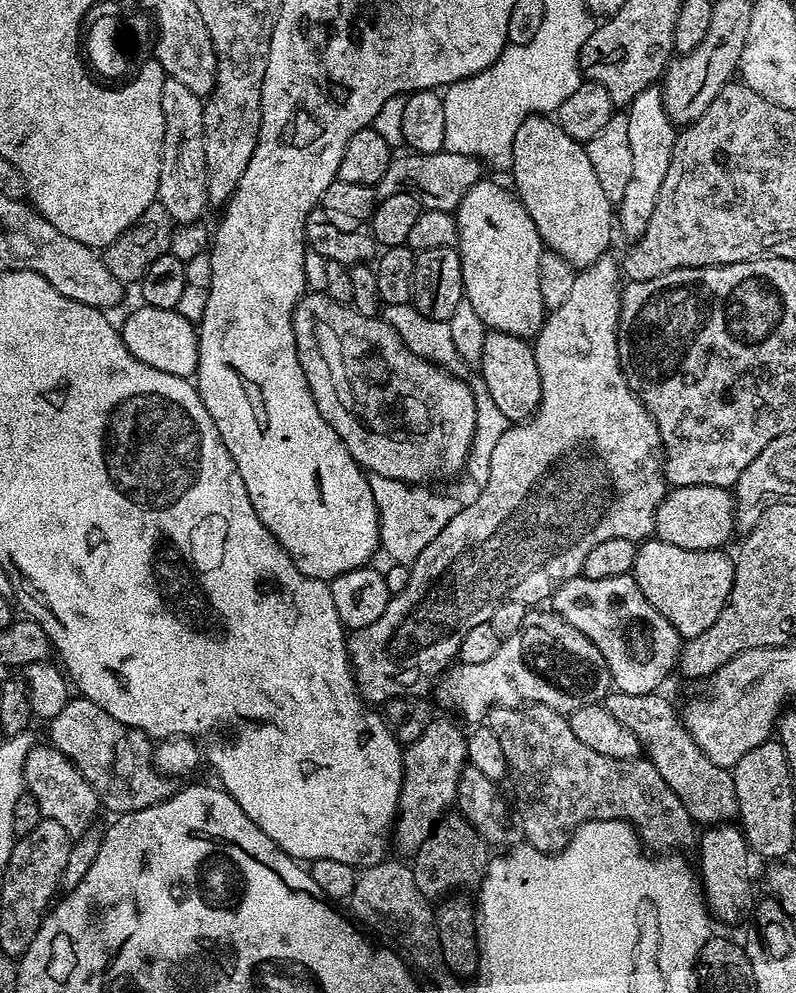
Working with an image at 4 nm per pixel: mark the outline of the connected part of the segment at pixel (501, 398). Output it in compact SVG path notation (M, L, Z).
M489 331L482 346L482 358L478 362L482 386L494 398L498 410L506 414L509 422L529 420L538 410L542 398L542 378L538 374L538 362L533 345L521 336L505 332Z

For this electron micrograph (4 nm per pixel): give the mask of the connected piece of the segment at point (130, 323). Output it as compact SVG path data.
M139 306L128 317L124 324L119 325L120 337L138 358L138 362L146 362L146 366L154 366L154 370L162 370L166 374L192 378L196 375L198 366L198 328L183 316L183 311L171 308L170 310L158 310L147 306Z

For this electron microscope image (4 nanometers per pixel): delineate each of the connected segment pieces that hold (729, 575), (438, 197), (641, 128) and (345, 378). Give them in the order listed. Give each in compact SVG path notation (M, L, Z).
M649 538L636 549L631 575L635 576L650 606L674 626L681 638L697 636L718 622L718 614L722 614L722 606L726 606L730 598L736 566L733 557L726 553L715 548L705 552L682 550L682 546L670 546L659 538Z
M445 151L434 154L412 152L407 155L397 155L392 159L386 174L382 174L382 178L374 185L377 197L383 198L390 194L405 192L420 197L424 208L455 213L462 198L466 198L466 190L470 190L470 186L474 186L482 179L482 164L475 156Z
M656 86L642 90L642 94L638 94L638 98L627 105L626 115L630 126L630 151L634 171L630 174L626 194L618 205L618 228L629 236L629 241L635 242L646 230L650 214L654 214L658 190L662 190L662 178L666 178L666 170L670 170L670 158L674 154L678 128L666 114L663 91Z
M323 291L311 292L301 296L292 315L298 362L302 366L302 374L306 374L308 389L314 394L314 402L322 414L322 418L326 418L326 422L330 422L330 426L334 426L334 434L338 434L338 438L342 438L342 442L346 442L346 450L350 450L350 454L359 462L365 473L382 475L388 479L398 479L409 485L423 485L426 482L423 480L448 480L451 476L458 475L459 472L461 475L472 454L472 439L476 429L476 393L473 385L470 386L466 381L460 380L464 378L461 378L457 373L448 372L445 368L431 364L430 361L423 360L421 356L411 352L406 346L406 342L402 342L402 338L398 338L395 330L379 315L362 314L357 308L332 301Z

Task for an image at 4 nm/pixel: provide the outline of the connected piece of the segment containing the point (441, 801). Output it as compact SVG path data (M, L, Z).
M437 715L422 730L422 738L403 749L404 781L400 791L398 819L394 824L394 840L407 854L414 854L432 833L432 826L439 822L456 803L458 778L468 759L466 732L455 724L455 719Z

